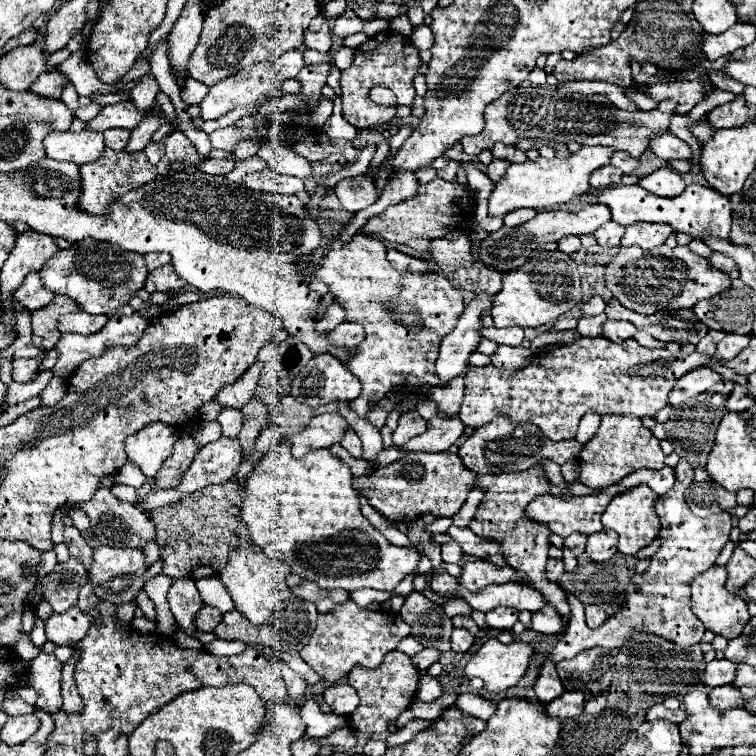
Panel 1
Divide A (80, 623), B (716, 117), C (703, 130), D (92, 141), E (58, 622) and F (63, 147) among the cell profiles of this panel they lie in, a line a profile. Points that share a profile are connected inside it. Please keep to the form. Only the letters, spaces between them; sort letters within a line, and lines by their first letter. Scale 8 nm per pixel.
A E
B
C
D F

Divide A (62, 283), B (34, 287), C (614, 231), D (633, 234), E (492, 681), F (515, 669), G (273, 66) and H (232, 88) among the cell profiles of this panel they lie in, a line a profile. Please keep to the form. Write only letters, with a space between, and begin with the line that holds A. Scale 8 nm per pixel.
A
B
C
D
E F
G H

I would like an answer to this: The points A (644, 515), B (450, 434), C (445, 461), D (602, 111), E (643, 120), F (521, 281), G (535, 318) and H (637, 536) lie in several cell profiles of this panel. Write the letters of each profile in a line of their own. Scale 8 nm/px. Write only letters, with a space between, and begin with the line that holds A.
A H
B
C
D E
F G

